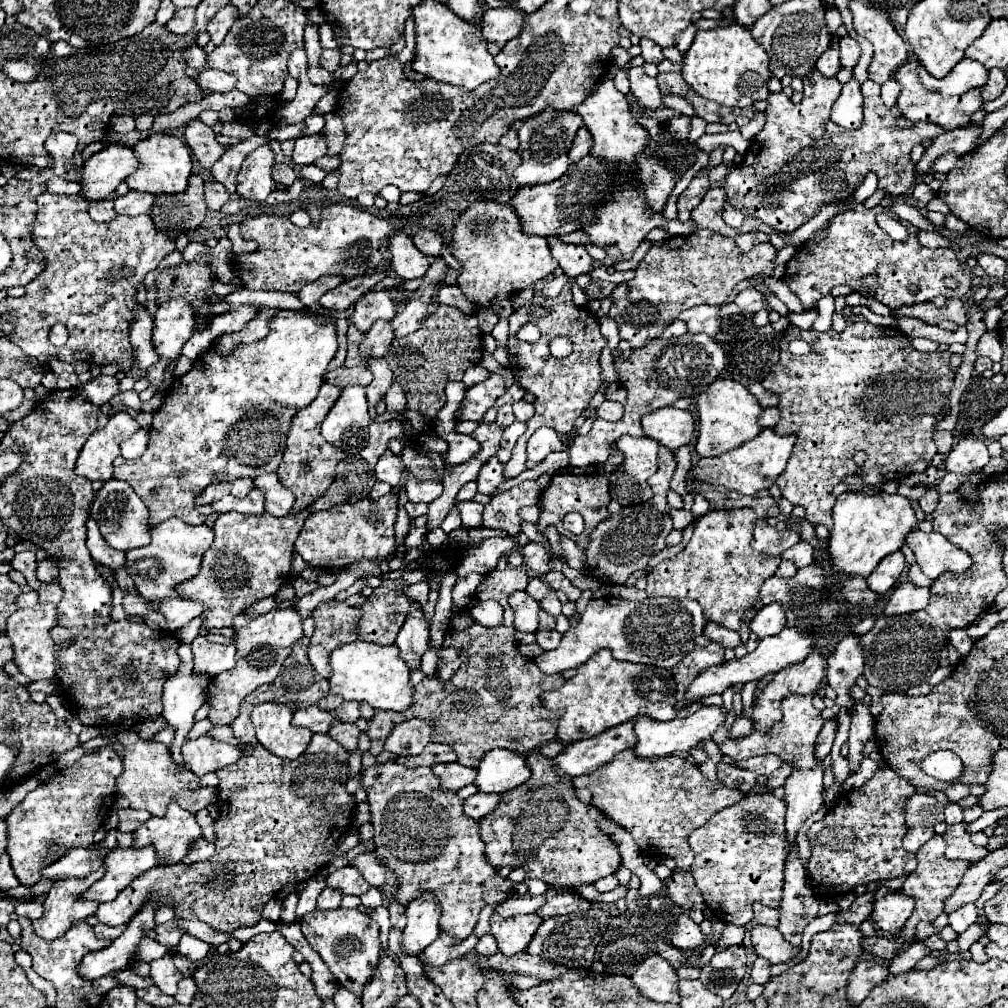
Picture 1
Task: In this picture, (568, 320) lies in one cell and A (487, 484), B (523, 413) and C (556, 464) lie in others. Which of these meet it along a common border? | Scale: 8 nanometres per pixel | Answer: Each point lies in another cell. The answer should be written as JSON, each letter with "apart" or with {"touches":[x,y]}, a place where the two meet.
{"A":{"touches":[504,473]},"B":{"touches":[534,412]},"C":{"touches":[519,474]}}

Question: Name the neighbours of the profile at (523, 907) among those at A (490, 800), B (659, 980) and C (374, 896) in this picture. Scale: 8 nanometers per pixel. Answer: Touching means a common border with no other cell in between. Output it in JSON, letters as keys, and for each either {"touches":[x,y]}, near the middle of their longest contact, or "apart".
{"A":"apart","B":"apart","C":"apart"}

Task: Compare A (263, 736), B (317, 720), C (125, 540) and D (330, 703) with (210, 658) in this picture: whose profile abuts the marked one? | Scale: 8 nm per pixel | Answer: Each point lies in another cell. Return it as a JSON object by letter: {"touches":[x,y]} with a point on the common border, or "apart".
{"A":"apart","B":"apart","C":"apart","D":"apart"}

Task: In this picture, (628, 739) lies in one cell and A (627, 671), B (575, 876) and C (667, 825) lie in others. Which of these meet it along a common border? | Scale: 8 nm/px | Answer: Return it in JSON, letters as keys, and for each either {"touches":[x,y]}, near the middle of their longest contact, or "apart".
{"A":{"touches":[599,734]},"B":{"touches":[557,772]},"C":{"touches":[610,759]}}

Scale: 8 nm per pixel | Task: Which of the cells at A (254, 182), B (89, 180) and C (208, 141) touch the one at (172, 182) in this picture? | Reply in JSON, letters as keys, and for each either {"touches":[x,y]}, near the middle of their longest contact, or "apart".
{"A":"apart","B":{"touches":[138,163]},"C":{"touches":[188,147]}}

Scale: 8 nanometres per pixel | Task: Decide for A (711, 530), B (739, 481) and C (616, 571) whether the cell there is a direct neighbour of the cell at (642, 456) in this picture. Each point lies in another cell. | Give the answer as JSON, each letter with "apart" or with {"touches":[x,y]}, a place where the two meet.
{"A":"apart","B":"apart","C":{"touches":[647,483]}}

